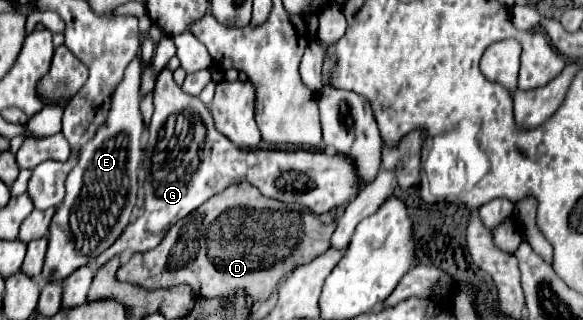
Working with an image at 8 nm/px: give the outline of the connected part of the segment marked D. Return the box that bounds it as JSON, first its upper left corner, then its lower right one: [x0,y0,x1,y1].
[117,182,337,304]

